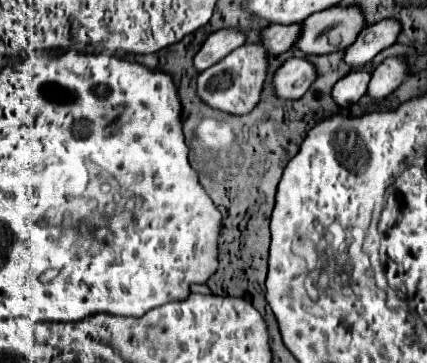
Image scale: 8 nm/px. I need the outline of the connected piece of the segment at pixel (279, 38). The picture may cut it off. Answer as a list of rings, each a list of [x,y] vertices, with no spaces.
[[[272,24],[264,30],[262,44],[266,44],[272,56],[278,56],[282,52],[288,52],[296,44],[300,34],[302,34],[302,24],[290,24],[290,26]]]

